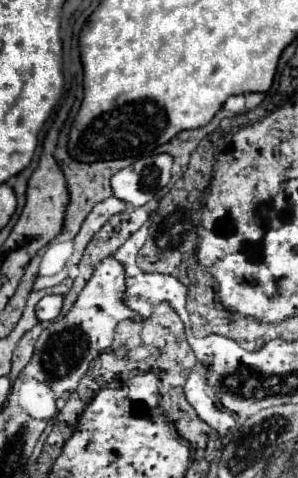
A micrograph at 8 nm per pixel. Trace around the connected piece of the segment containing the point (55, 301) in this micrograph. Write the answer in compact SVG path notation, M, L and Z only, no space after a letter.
M49 294L49 296L45 296L45 298L37 304L35 314L37 314L37 318L39 318L41 322L45 322L45 320L55 320L55 318L59 316L59 312L61 312L61 306L63 306L63 296L59 296L59 294Z

